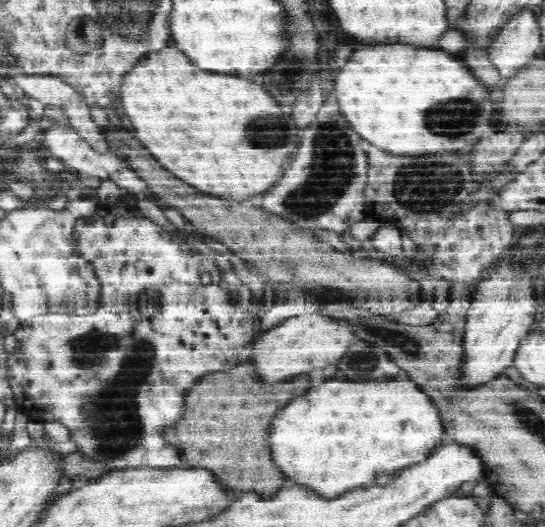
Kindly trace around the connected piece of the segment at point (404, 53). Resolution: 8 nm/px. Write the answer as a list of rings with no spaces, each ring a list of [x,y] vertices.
[[[401,43],[369,45],[355,51],[353,59],[336,72],[335,95],[343,115],[363,139],[389,153],[459,151],[497,129],[493,127],[495,111],[487,111],[491,101],[485,87],[465,61],[443,49]]]

